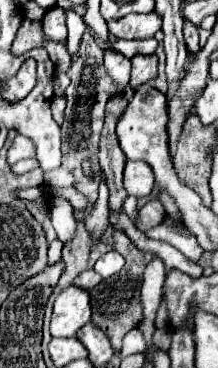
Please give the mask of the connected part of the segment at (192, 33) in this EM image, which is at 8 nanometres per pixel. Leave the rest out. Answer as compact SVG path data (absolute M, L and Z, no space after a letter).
M184 21L184 41L190 53L196 53L200 49L198 47L198 27L190 25L190 21Z

